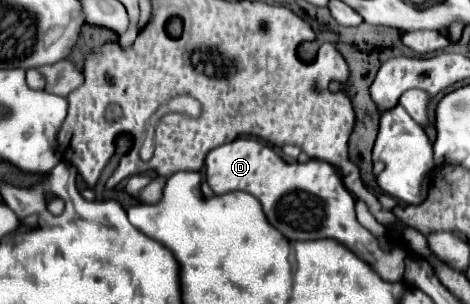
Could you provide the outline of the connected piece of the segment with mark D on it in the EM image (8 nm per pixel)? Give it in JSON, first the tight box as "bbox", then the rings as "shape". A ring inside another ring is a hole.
{"bbox":[206,138,406,282],"shape":[[[236,138],[228,144],[222,144],[220,148],[214,148],[206,156],[206,182],[214,190],[214,194],[228,194],[228,192],[248,192],[262,204],[262,210],[270,224],[274,224],[276,230],[280,230],[288,240],[318,240],[318,238],[334,238],[346,248],[350,248],[358,258],[362,258],[382,280],[386,282],[402,282],[404,280],[404,258],[406,252],[402,248],[392,248],[390,252],[384,252],[378,244],[378,240],[358,224],[356,220],[356,200],[346,190],[346,186],[340,180],[338,170],[322,160],[310,160],[306,164],[286,164],[282,158],[266,144],[254,140],[254,138]]]}

